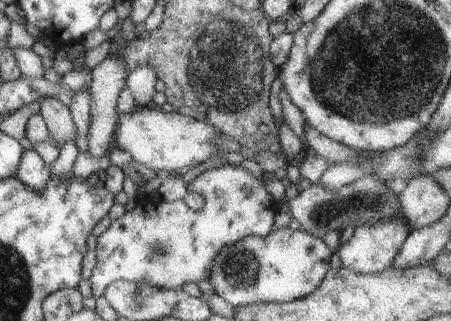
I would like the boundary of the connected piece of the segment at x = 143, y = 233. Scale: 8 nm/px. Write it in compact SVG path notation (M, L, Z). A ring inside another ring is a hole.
M232 158L223 160L222 163L217 168L206 169L204 172L201 172L196 179L192 180L189 184L187 184L187 192L198 192L204 197L204 207L200 210L194 211L192 208L186 205L183 199L178 199L175 201L163 201L159 197L153 197L151 200L148 200L148 204L137 204L133 210L126 211L124 215L120 216L118 220L113 220L112 225L103 232L97 238L97 262L93 269L92 275L90 276L90 283L92 287L92 292L94 297L103 296L104 291L106 290L107 285L115 280L128 280L130 282L146 282L146 284L150 284L150 286L158 286L158 288L174 288L180 289L183 284L186 282L200 282L200 280L208 280L208 276L210 276L210 270L212 270L212 262L214 262L214 256L224 248L224 246L228 246L228 244L234 244L234 242L238 242L238 240L242 240L246 238L246 236L268 236L270 232L272 232L272 228L277 219L277 216L282 209L282 205L279 204L274 197L266 190L267 182L270 182L270 178L272 174L264 172L264 178L255 177L250 171L246 170L246 168L242 168L242 166L237 166L236 161Z

